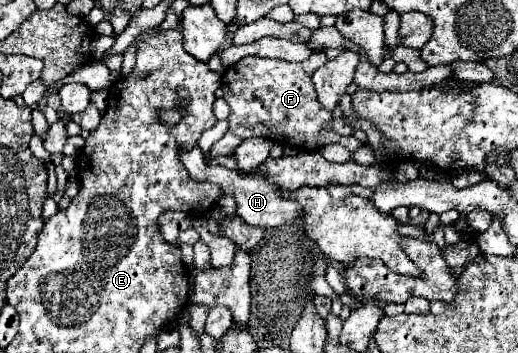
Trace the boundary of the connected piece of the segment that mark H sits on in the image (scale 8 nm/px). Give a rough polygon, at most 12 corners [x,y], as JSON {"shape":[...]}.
{"shape":[[201,148],[179,152],[189,176],[219,184],[237,216],[277,228],[295,220],[297,202],[259,178],[209,166]]}

